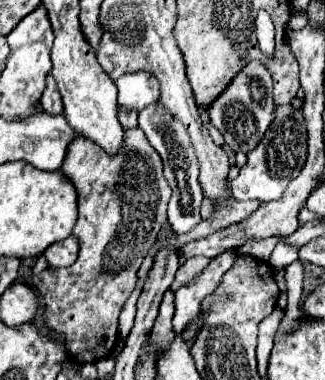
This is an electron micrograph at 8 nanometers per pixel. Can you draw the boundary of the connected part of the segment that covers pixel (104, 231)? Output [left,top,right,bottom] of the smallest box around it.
[32,128,170,364]

